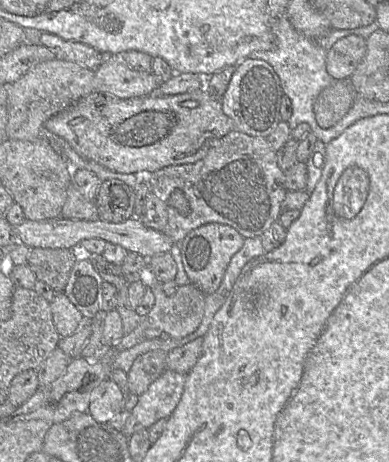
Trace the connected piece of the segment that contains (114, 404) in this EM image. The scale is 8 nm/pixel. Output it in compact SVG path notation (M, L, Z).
M107 378L103 380L92 392L87 412L99 423L107 423L122 411L122 402L127 391L121 390L118 385Z

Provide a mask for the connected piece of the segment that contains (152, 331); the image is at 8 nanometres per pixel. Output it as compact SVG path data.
M154 283L154 305L150 312L140 319L140 326L145 339L173 338L181 339L194 332L201 324L205 311L205 294L193 284L178 286L173 296L166 296L162 291L163 283Z

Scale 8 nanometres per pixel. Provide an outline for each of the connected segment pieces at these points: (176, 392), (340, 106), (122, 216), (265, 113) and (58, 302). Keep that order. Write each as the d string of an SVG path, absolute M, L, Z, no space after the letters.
M166 369L144 393L138 396L137 404L130 411L122 433L129 437L138 430L148 429L160 419L167 419L181 399L185 381L186 374Z
M335 79L317 96L315 119L319 127L328 129L340 122L353 106L358 94L350 79Z
M120 180L100 182L93 203L101 221L119 224L134 217L134 191Z
M246 58L232 74L228 88L221 99L223 112L233 120L235 130L250 136L268 137L280 121L280 105L284 92L280 78L264 60Z
M63 292L55 294L50 302L53 324L60 337L75 333L87 320Z

